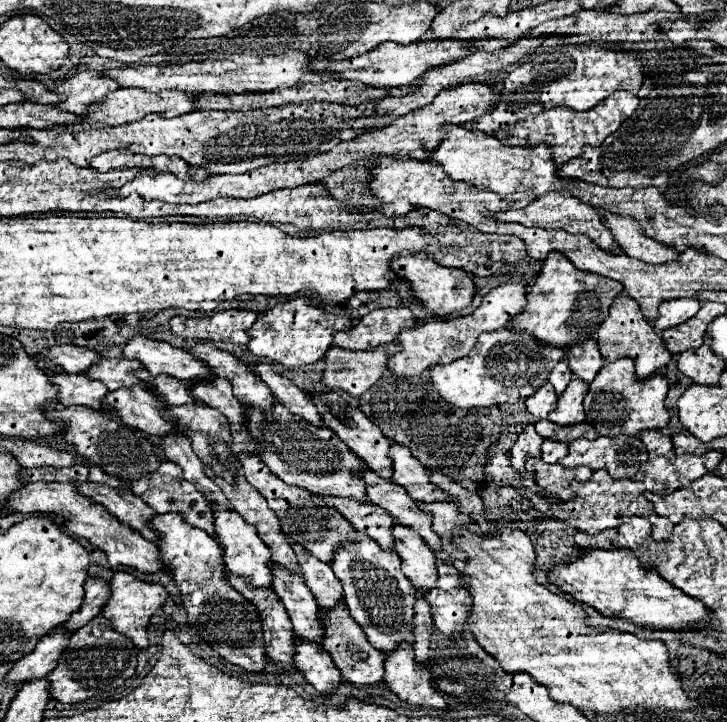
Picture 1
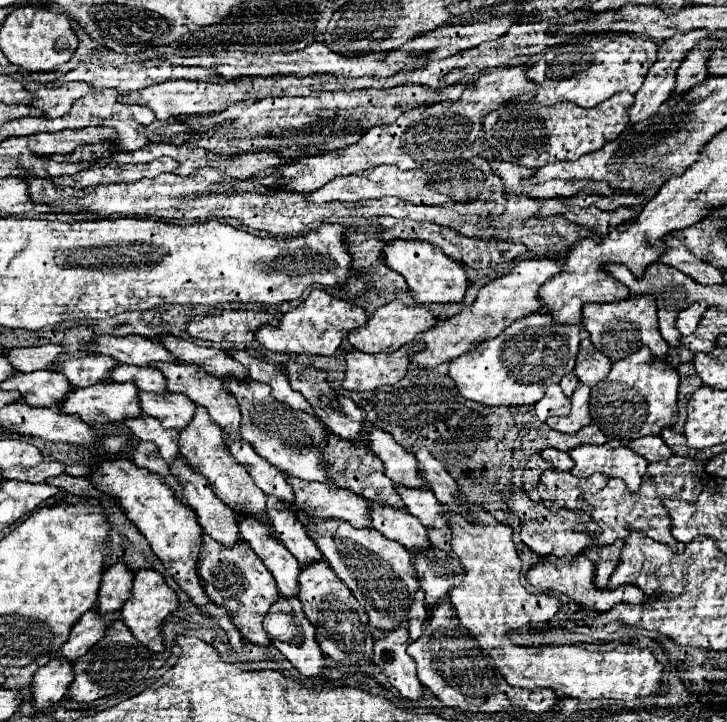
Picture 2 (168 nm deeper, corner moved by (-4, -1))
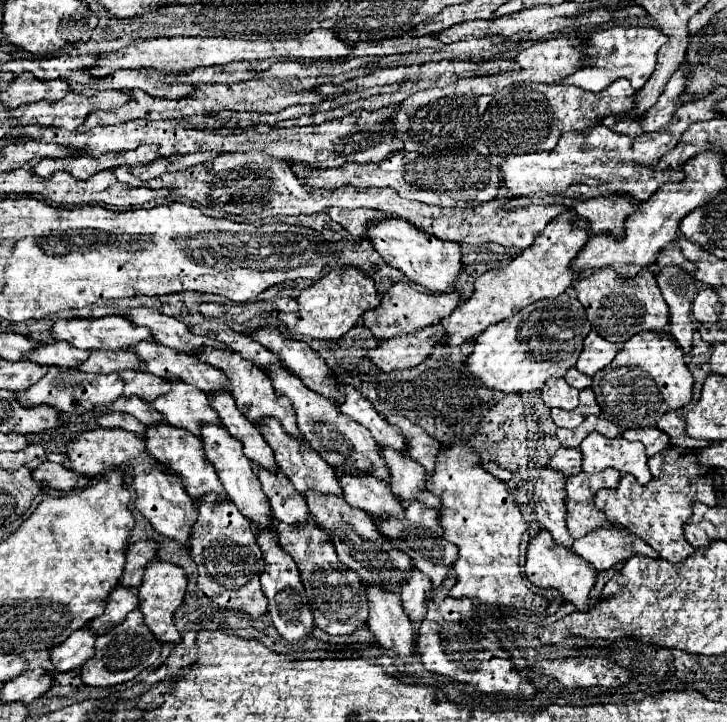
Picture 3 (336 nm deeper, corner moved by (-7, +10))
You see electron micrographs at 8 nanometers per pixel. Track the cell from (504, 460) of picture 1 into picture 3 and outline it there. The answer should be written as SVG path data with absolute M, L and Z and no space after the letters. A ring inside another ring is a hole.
M605 525L603 529L575 539L571 549L573 553L589 561L597 571L607 571L633 555L659 559L659 553L645 541L635 539L629 533L623 533L623 529L615 529L613 525Z

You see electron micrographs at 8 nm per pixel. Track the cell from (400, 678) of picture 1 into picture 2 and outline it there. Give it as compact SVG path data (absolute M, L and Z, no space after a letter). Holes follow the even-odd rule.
M400 626L396 632L374 630L374 664L382 668L390 684L410 702L422 700L424 686L416 678L416 662L408 655L408 628Z

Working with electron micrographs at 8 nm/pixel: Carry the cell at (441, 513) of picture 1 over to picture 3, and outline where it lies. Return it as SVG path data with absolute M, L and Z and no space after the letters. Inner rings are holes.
M379 447L379 451L391 473L389 487L395 497L399 497L401 501L421 501L425 505L431 505L433 509L439 509L439 497L435 497L425 487L423 465L391 447Z

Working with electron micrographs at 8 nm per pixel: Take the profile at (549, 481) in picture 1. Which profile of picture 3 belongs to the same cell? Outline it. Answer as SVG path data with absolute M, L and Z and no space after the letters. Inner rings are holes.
M605 469L603 473L595 473L595 475L579 473L575 477L567 477L565 481L569 493L567 527L573 539L581 539L583 535L603 525L603 513L595 511L595 507L589 505L593 505L599 489L615 489L619 479L621 473L615 469Z

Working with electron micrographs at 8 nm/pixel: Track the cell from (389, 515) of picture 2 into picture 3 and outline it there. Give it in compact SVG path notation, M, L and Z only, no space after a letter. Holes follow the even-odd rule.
M335 473L343 487L343 497L351 507L363 509L373 517L403 515L401 501L391 495L387 481L381 481L369 473Z

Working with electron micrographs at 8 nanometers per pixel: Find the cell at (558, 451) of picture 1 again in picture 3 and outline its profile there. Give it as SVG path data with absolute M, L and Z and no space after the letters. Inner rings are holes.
M561 447L553 459L549 461L549 467L559 471L563 477L571 477L571 475L577 475L581 473L581 453L579 449L567 449L567 447Z

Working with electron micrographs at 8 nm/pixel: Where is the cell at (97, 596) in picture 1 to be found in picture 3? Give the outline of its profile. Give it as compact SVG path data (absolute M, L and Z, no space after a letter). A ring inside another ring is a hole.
M139 541L127 549L127 563L121 577L121 585L125 587L139 587L143 579L145 565L155 557L155 553L161 549L155 541Z

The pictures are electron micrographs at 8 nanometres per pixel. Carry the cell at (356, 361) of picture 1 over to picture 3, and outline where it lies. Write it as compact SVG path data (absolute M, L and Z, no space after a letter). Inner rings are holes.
M429 325L415 333L395 337L391 341L381 341L377 349L369 351L369 359L385 373L395 369L411 369L423 363L435 345L445 341L445 329L441 325Z

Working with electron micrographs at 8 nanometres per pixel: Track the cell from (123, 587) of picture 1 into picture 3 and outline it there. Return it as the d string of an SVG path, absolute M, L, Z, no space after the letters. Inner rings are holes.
M159 559L147 563L143 585L139 587L139 609L145 615L147 627L163 643L179 643L181 641L181 635L173 625L173 613L185 597L185 587L187 587L187 573L183 567L177 567L173 563L165 563Z

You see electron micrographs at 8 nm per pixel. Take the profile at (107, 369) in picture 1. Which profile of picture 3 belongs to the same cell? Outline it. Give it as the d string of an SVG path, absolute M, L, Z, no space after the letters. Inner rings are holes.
M67 341L39 345L37 349L23 353L23 359L35 361L39 365L57 365L57 367L79 367L87 357L89 357L89 351L75 349Z

